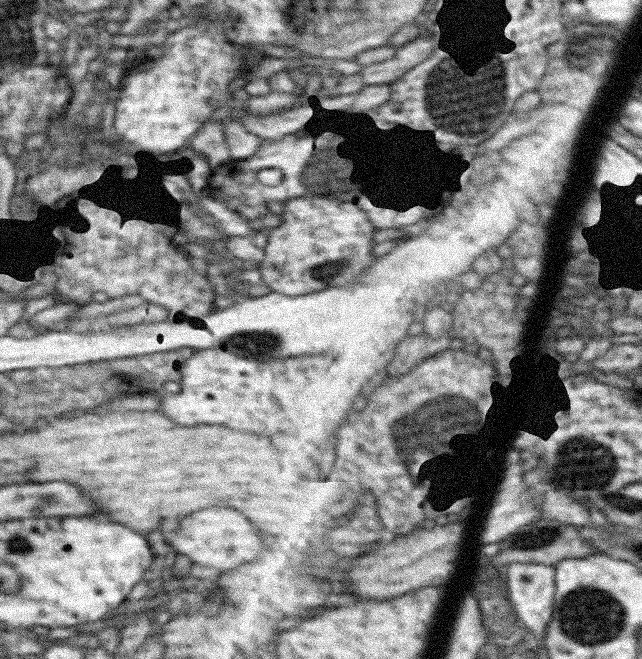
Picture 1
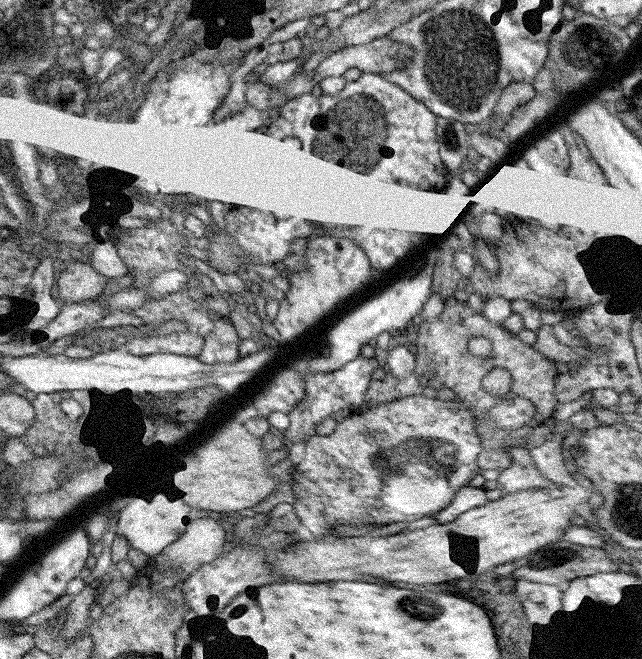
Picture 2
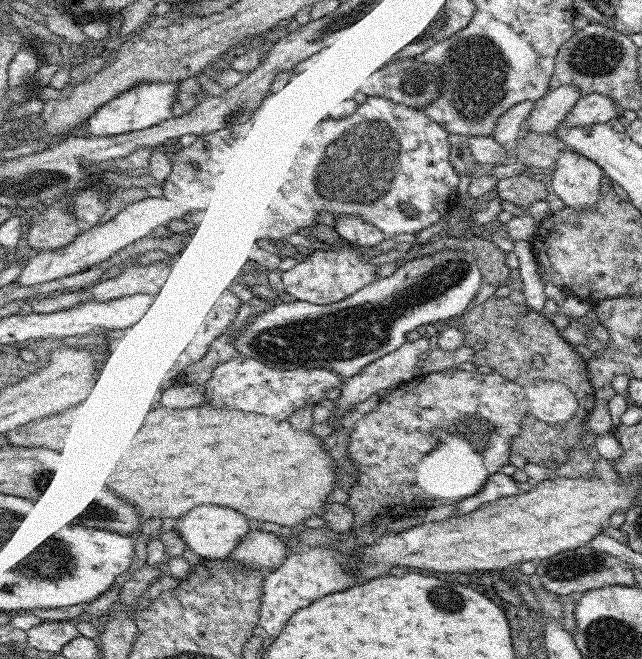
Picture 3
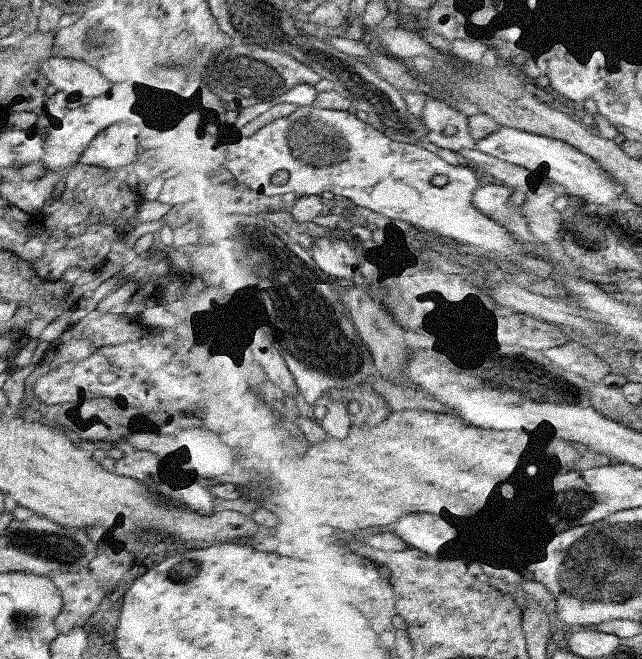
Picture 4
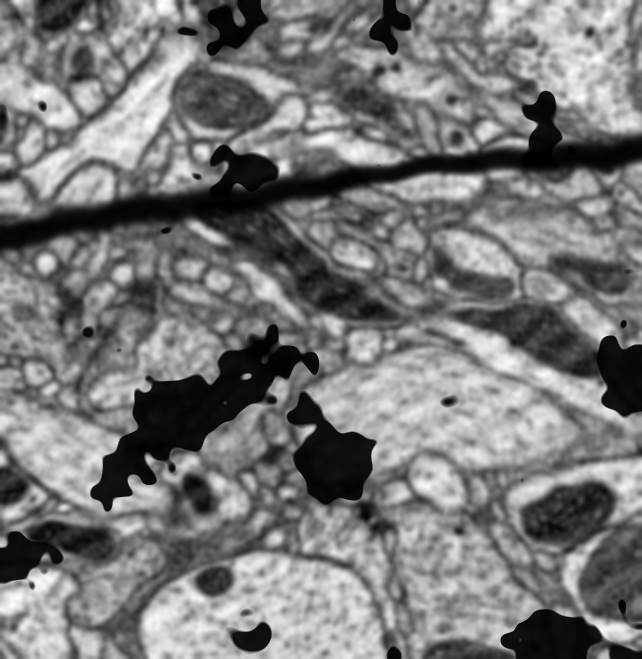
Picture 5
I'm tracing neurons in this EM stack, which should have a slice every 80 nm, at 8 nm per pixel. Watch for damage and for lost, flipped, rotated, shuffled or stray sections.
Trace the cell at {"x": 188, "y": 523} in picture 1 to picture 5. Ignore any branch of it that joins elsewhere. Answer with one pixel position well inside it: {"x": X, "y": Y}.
{"x": 431, "y": 478}

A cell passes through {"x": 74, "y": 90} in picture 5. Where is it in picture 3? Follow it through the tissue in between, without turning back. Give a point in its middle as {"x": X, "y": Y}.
{"x": 547, "y": 115}

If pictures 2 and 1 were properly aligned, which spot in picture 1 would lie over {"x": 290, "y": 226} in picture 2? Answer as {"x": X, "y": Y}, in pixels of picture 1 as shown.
{"x": 275, "y": 192}

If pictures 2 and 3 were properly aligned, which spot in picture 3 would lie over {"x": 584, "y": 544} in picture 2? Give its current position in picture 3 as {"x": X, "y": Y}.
{"x": 602, "y": 554}

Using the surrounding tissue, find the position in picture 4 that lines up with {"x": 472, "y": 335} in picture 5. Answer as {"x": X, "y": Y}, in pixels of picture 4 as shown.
{"x": 432, "y": 387}

